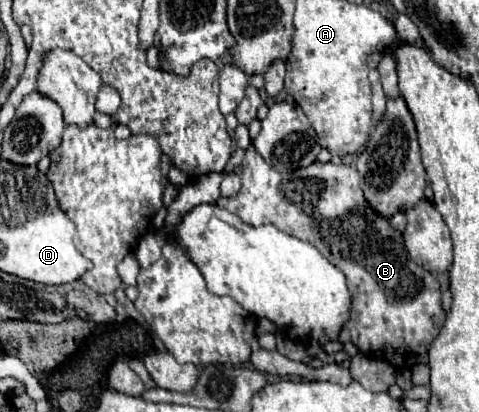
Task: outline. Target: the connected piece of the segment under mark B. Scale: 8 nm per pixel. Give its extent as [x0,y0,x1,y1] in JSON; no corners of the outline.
[227,146,447,372]

